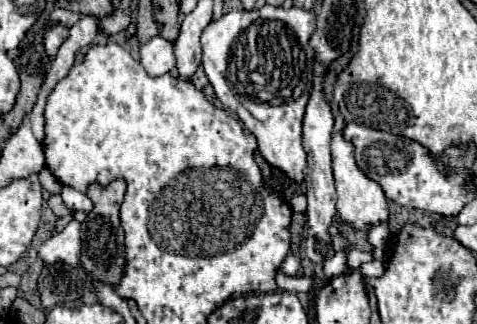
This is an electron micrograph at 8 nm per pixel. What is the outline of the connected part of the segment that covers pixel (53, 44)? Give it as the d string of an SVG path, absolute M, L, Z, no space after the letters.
M53 23L45 35L43 35L43 45L45 45L45 51L47 51L47 57L49 59L55 59L59 47L63 45L63 41L69 37L69 27L61 25L61 23Z

